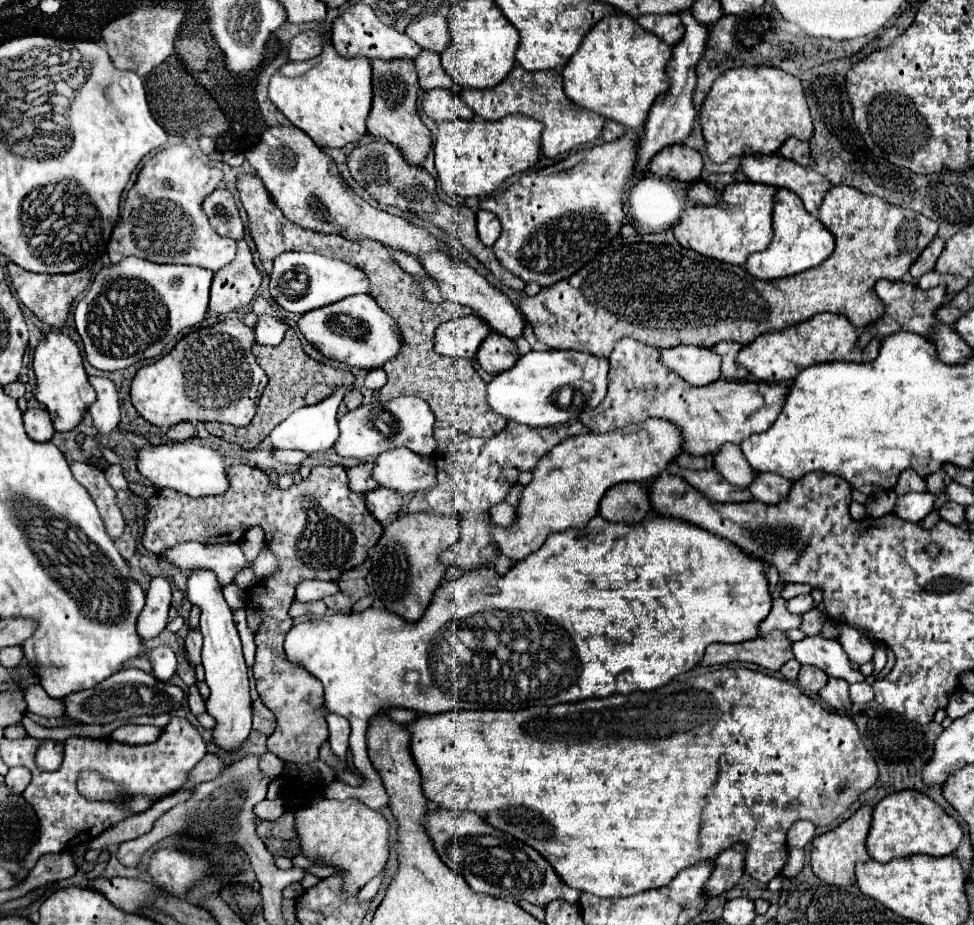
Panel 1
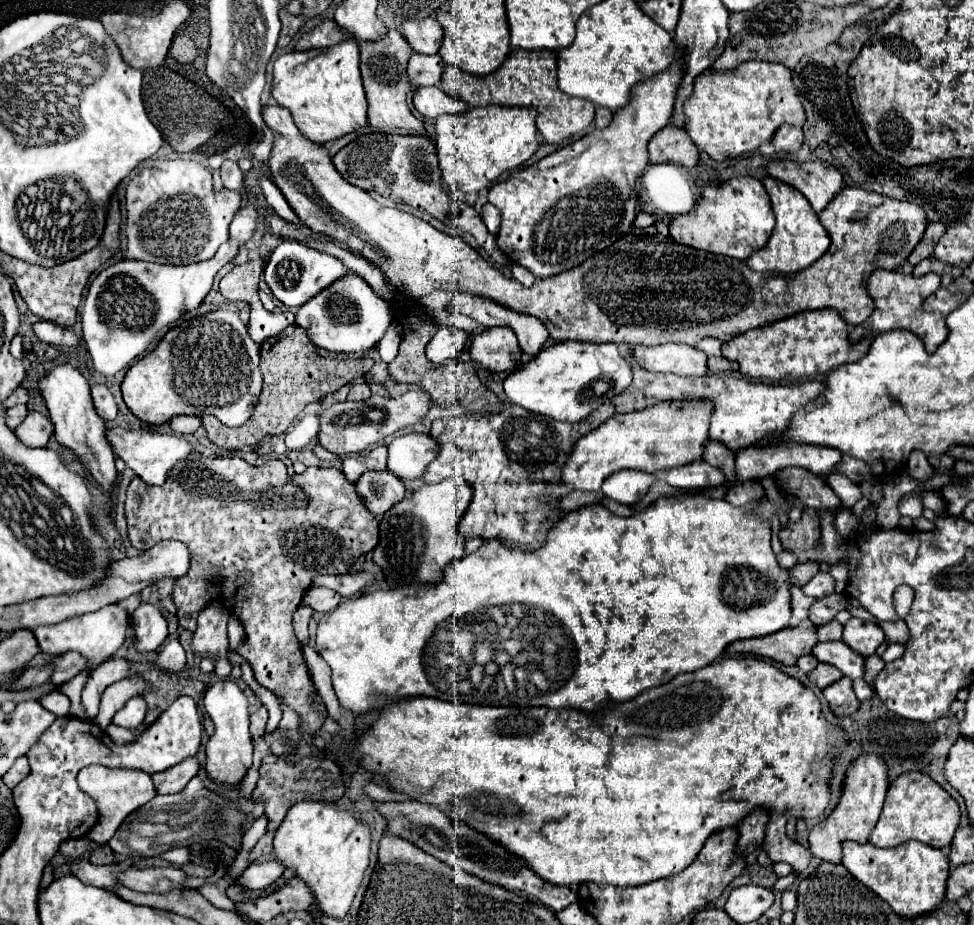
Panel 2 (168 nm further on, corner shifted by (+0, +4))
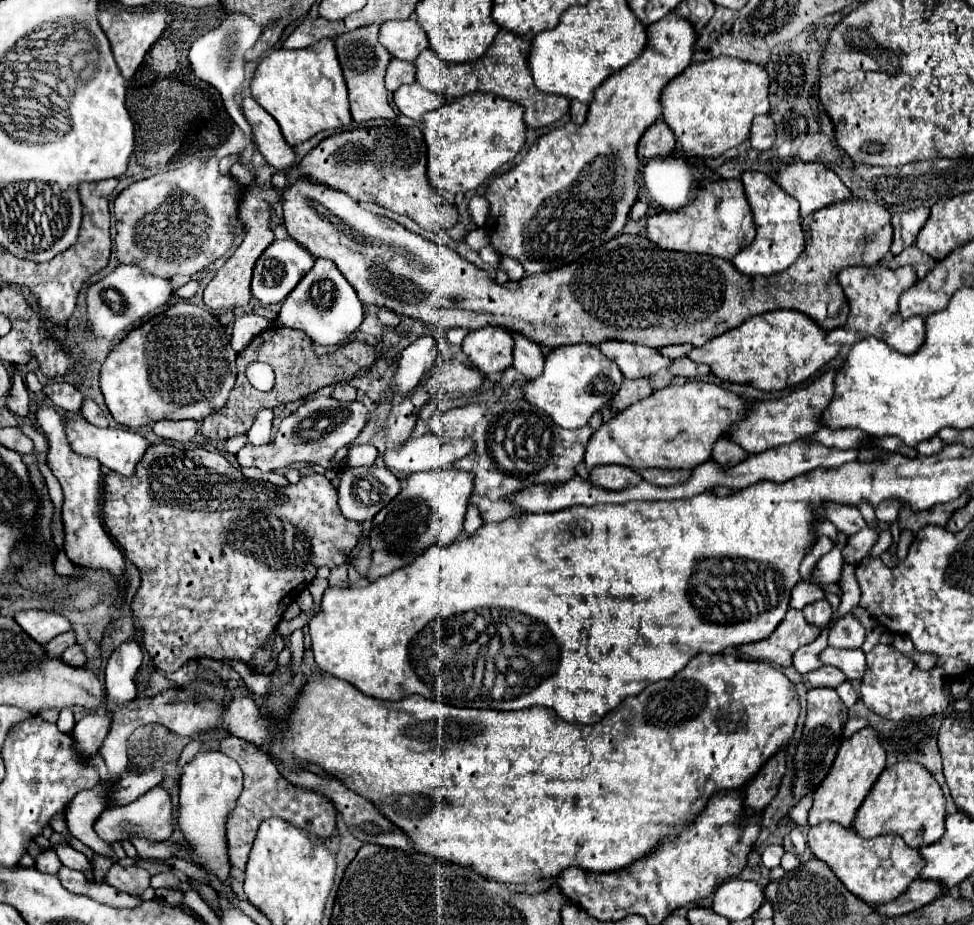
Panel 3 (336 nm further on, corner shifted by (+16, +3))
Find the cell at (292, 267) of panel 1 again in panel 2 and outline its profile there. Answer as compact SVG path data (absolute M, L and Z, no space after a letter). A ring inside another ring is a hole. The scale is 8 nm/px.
M282 240L278 244L278 248L268 258L268 264L266 264L266 270L264 270L264 280L270 286L272 294L282 304L286 304L290 308L294 308L294 306L298 308L298 306L306 304L306 300L310 300L312 296L316 296L322 290L326 290L328 286L332 286L336 280L344 278L346 274L356 274L356 272L348 270L340 258L334 258L326 252L314 250L314 248L304 246L300 242Z

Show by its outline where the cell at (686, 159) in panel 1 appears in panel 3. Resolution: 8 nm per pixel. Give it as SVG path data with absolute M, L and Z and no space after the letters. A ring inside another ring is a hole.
M656 121L642 135L638 143L638 157L640 159L666 157L666 155L672 155L674 149L676 149L674 133L668 129L668 125L664 125L664 121Z

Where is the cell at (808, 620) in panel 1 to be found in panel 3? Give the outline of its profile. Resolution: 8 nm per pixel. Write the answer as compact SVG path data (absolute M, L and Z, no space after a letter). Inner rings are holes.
M826 599L816 601L812 605L806 605L802 611L804 611L806 621L812 625L818 625L818 627L826 627L830 623L830 617L832 617L832 607Z

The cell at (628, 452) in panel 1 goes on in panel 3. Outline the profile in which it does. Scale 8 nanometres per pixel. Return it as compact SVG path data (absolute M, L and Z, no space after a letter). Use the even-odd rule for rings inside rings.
M690 381L684 385L668 385L658 389L646 399L626 407L608 423L602 423L600 429L592 435L592 441L586 449L586 465L588 469L606 463L628 465L632 469L646 469L646 467L660 467L660 469L694 469L706 463L712 457L714 443L728 433L728 429L742 421L750 411L750 403L746 397L724 389L718 383L710 381Z

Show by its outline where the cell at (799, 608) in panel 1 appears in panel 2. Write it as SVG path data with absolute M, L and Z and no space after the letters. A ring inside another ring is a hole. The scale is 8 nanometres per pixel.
M818 572L808 584L802 586L802 592L804 592L806 596L816 598L816 600L818 600L818 598L824 598L824 596L828 596L828 594L834 592L834 580L830 578L830 574Z

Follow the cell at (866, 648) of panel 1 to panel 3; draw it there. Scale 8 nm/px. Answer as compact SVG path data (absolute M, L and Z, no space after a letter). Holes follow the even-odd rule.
M846 613L844 617L838 619L836 625L830 627L828 645L838 649L856 649L862 647L864 637L866 637L866 629L860 625L860 621L852 613Z

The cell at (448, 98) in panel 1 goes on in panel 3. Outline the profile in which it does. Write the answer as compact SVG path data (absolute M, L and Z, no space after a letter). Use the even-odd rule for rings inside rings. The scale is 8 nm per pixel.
M412 83L412 85L402 85L400 89L394 91L394 105L398 111L414 121L422 121L424 113L434 111L442 105L442 97L438 93L426 91L422 85Z

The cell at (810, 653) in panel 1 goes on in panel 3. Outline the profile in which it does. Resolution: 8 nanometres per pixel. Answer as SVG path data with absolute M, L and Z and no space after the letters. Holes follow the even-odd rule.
M826 647L820 653L820 659L824 661L824 665L840 667L848 681L862 679L866 669L868 669L866 655L864 655L862 649L834 649L834 647Z

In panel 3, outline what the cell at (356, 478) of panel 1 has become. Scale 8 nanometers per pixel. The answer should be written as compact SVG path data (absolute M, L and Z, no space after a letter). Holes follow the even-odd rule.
M354 445L348 453L348 457L342 461L344 467L362 467L362 465L374 465L374 459L378 457L378 449L372 445Z

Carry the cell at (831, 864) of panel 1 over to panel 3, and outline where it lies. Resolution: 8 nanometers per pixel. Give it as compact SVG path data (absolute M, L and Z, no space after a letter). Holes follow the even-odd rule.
M864 727L852 733L842 743L828 777L822 781L820 789L816 789L814 793L814 805L808 815L808 825L818 825L822 821L836 821L840 825L852 825L852 819L856 817L858 807L862 805L864 797L868 795L868 791L876 783L884 767L886 767L886 749L880 745L878 733L872 727Z

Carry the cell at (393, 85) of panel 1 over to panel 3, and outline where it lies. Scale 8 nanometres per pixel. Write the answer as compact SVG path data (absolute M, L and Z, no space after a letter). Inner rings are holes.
M378 25L360 27L348 33L342 33L334 39L338 61L344 71L344 79L348 85L348 97L350 97L350 113L356 123L368 121L368 119L394 119L396 113L388 103L388 91L384 87L384 73L392 59L392 55L380 45L378 41Z

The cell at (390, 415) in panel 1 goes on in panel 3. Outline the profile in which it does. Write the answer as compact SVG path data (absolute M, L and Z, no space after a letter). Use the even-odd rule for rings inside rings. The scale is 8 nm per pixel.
M312 397L306 399L292 415L284 417L276 435L266 445L252 445L246 443L238 453L236 461L240 467L258 467L260 471L278 471L288 469L298 463L314 463L328 467L334 453L354 443L354 439L364 429L368 411L360 401L344 403L336 401L334 397Z

